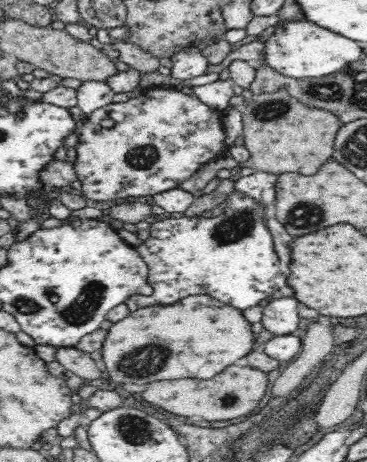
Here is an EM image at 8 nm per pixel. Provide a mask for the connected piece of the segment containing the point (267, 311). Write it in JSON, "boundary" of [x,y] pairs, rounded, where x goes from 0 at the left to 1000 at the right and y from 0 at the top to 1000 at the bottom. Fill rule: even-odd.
{"boundary":[[[766,643],[741,647],[714,669],[711,699],[717,712],[747,727],[787,725],[815,708],[815,682],[809,680],[809,652],[798,643]]]}

